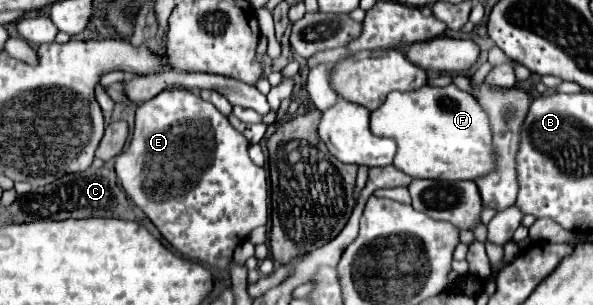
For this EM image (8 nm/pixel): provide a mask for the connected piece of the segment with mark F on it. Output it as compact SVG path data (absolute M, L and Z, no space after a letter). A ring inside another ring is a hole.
M448 84L444 88L430 88L422 86L410 92L390 92L380 108L370 114L370 130L376 136L386 136L396 140L398 150L392 160L392 166L400 172L408 174L412 179L432 179L445 182L452 180L476 180L476 176L484 176L492 170L494 156L492 156L492 132L488 128L488 116L476 100Z

